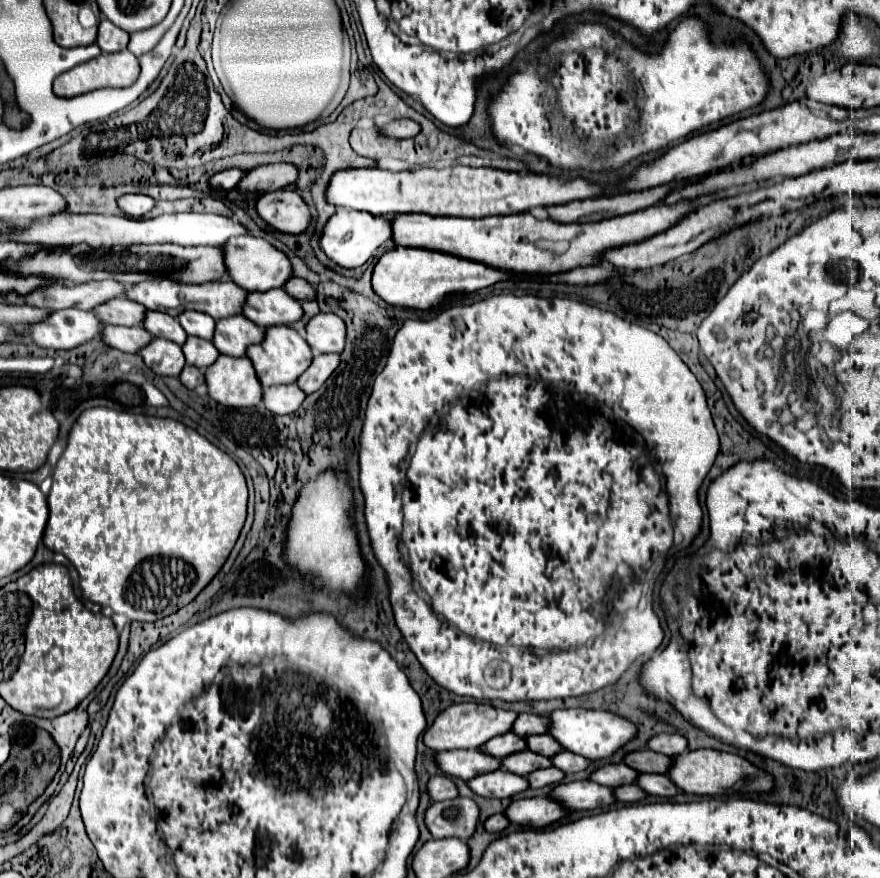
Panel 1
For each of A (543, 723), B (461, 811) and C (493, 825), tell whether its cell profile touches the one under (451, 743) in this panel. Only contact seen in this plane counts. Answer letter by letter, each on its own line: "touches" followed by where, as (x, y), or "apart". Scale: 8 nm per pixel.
A: touches (513, 722)
B: apart
C: apart

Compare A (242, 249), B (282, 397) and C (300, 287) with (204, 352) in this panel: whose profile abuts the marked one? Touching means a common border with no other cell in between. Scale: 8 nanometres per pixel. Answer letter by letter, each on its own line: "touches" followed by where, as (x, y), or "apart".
A: apart
B: apart
C: apart

